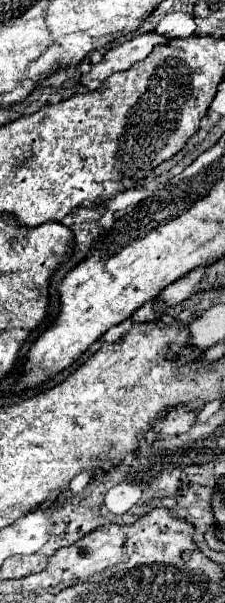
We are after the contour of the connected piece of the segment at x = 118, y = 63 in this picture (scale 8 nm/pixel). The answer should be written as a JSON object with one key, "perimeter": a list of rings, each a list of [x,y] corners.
{"perimeter":[[[153,31],[151,33],[139,33],[137,37],[121,43],[121,45],[117,45],[113,49],[109,49],[103,55],[103,59],[97,65],[93,65],[87,75],[81,77],[81,83],[89,91],[99,89],[101,83],[109,75],[113,75],[117,71],[127,71],[133,63],[143,61],[151,53],[151,49],[155,45],[161,45],[161,43],[167,43],[167,41],[169,41],[169,37],[159,35],[159,33],[153,33]]]}

